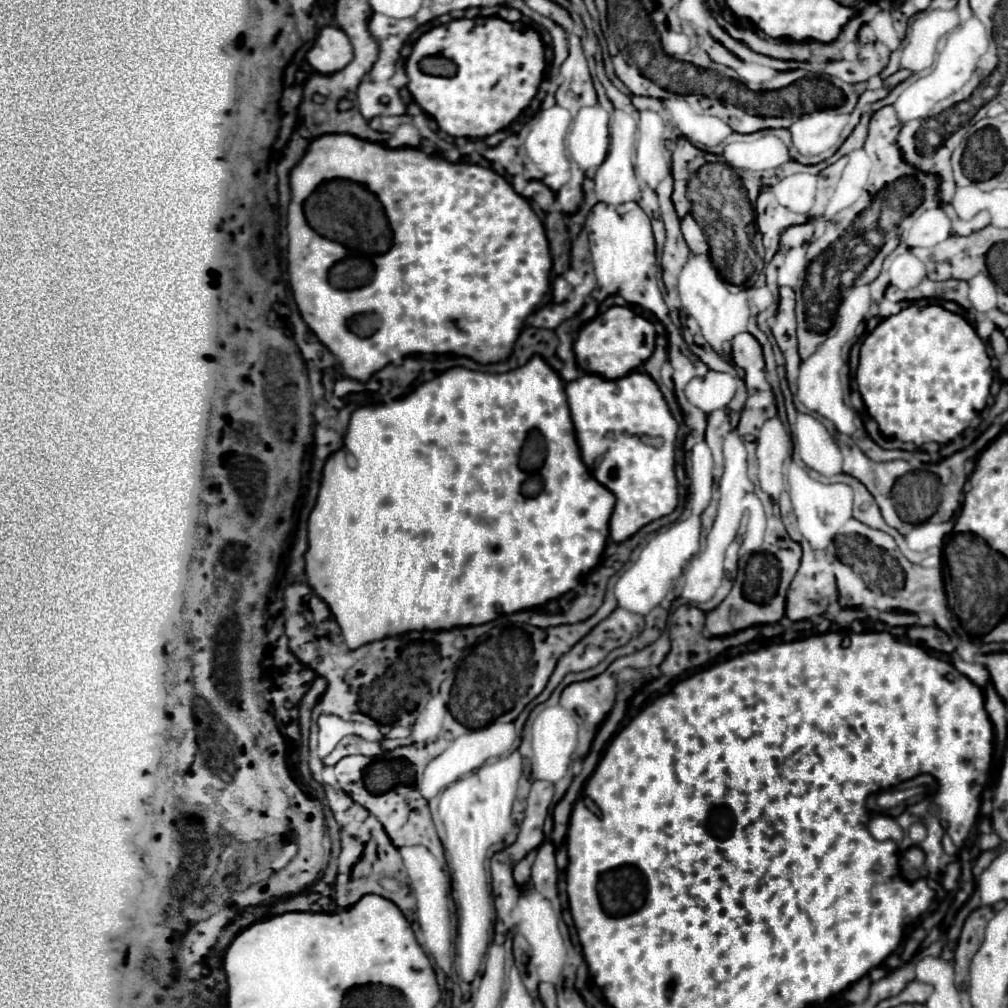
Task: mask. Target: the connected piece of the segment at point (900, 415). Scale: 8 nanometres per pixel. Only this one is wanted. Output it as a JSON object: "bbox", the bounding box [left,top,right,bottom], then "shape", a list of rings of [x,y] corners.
{"bbox":[857,304,993,446],"shape":[[[915,304],[903,308],[899,314],[889,316],[885,320],[881,320],[881,324],[865,338],[863,346],[861,346],[861,354],[859,354],[859,368],[857,368],[857,384],[859,384],[859,392],[863,396],[863,402],[867,406],[867,412],[877,420],[879,430],[887,436],[887,438],[897,438],[901,442],[913,442],[915,446],[923,446],[927,442],[937,442],[937,444],[947,444],[951,442],[955,436],[959,436],[975,418],[975,412],[981,412],[987,404],[989,398],[989,390],[991,390],[991,382],[993,382],[993,368],[991,368],[991,358],[987,354],[985,342],[979,338],[979,334],[975,332],[975,328],[959,314],[945,310],[939,304],[931,304],[927,308],[919,308]]]}

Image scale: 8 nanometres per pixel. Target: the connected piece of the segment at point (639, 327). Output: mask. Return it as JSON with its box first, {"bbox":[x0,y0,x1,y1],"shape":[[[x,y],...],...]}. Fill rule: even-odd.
{"bbox":[575,306,655,380],"shape":[[[611,306],[607,312],[595,316],[587,322],[575,340],[575,356],[581,372],[599,374],[603,378],[615,380],[633,370],[637,370],[655,350],[655,326],[647,318],[635,314],[629,306]]]}

